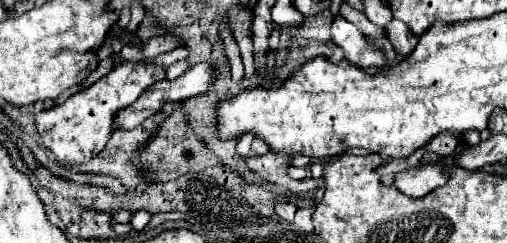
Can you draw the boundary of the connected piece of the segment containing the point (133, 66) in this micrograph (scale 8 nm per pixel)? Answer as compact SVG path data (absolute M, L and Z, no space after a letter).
M121 63L109 75L101 77L91 87L71 95L61 105L55 105L47 111L37 113L37 131L45 149L53 151L55 159L61 165L73 167L93 159L97 153L103 151L107 141L113 133L115 117L121 109L129 107L139 99L139 95L153 83L165 79L165 69L153 63Z

